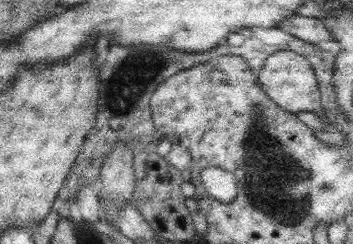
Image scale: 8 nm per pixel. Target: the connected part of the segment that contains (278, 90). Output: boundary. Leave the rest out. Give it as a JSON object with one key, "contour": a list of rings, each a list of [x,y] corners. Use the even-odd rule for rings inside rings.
{"contour":[[[288,50],[277,52],[264,62],[264,67],[256,77],[267,96],[282,109],[293,114],[299,113],[299,111],[313,111],[313,113],[325,117],[320,102],[318,81],[305,57]]]}

